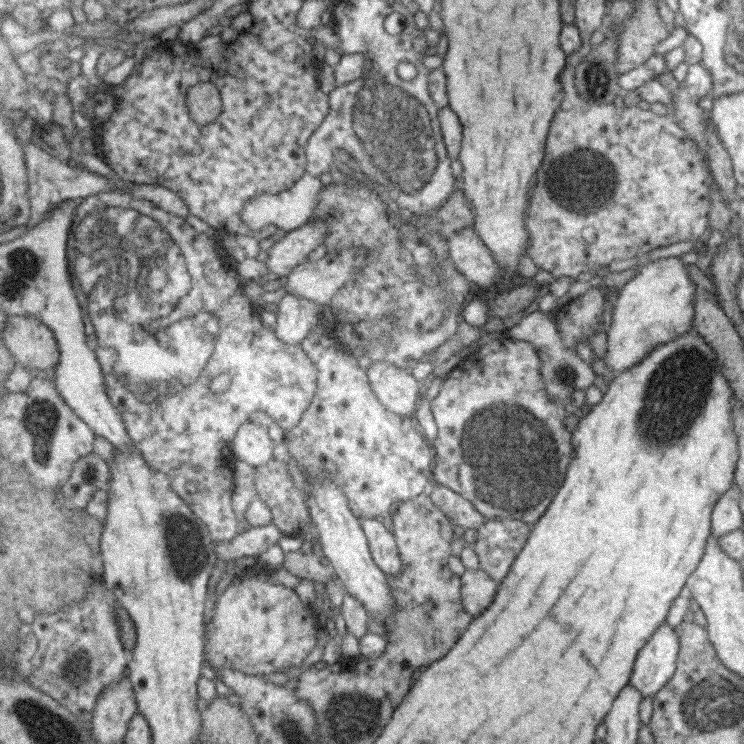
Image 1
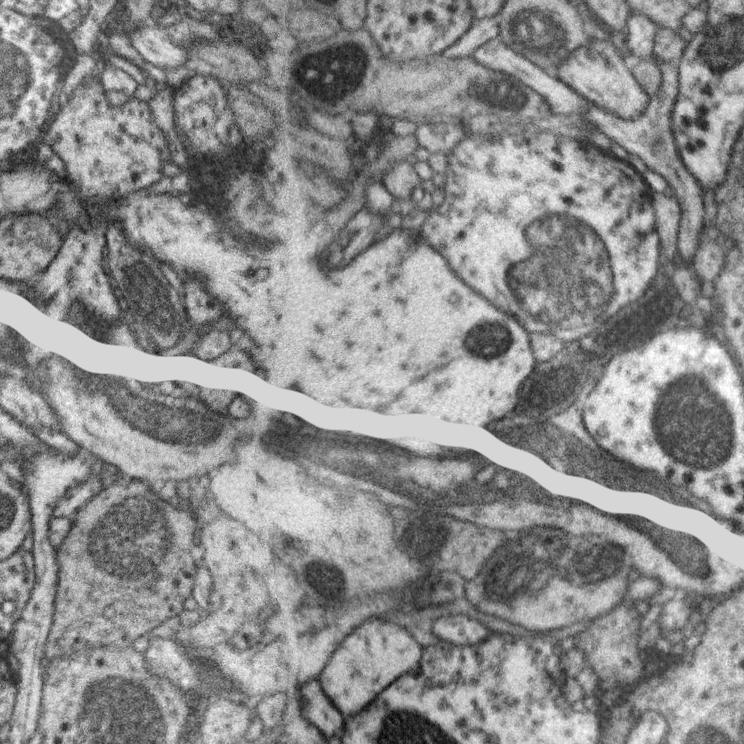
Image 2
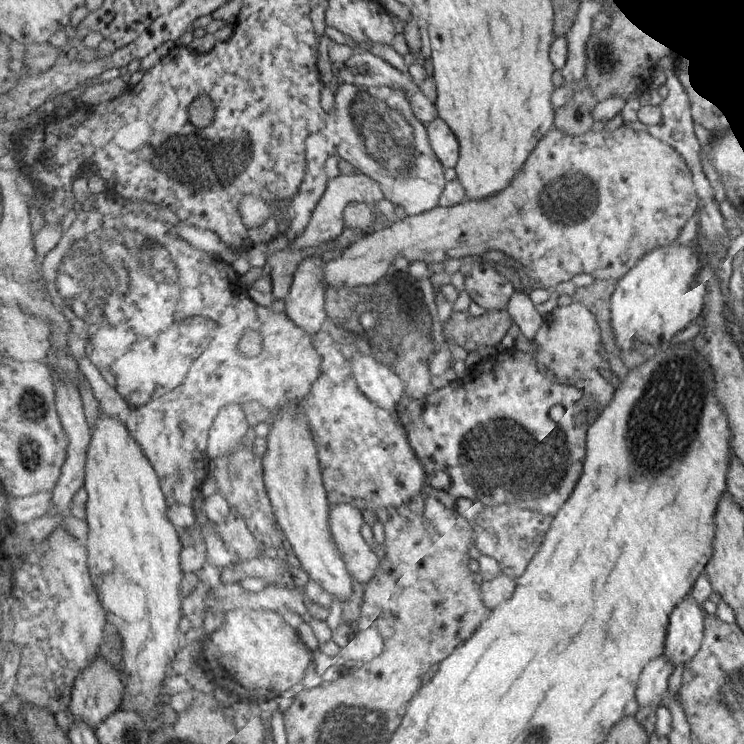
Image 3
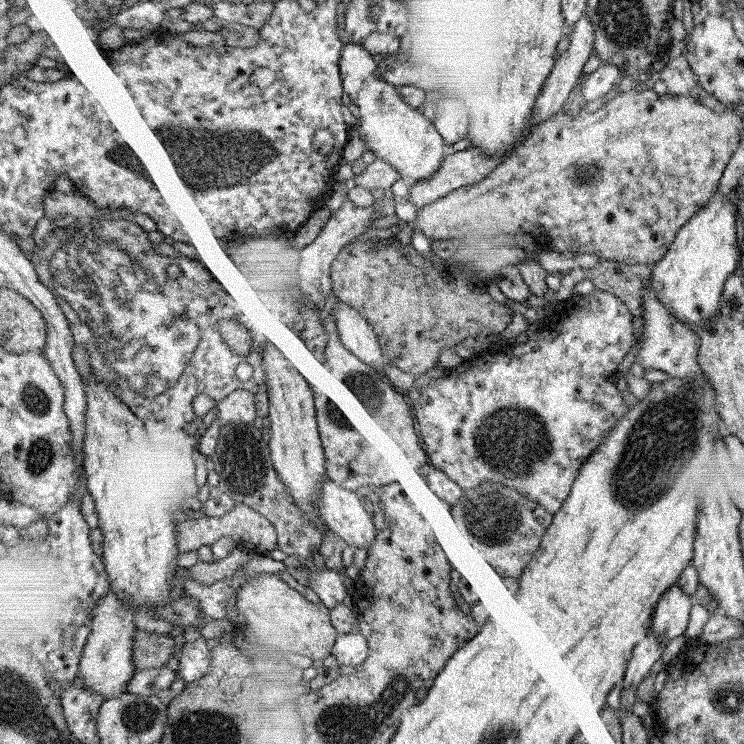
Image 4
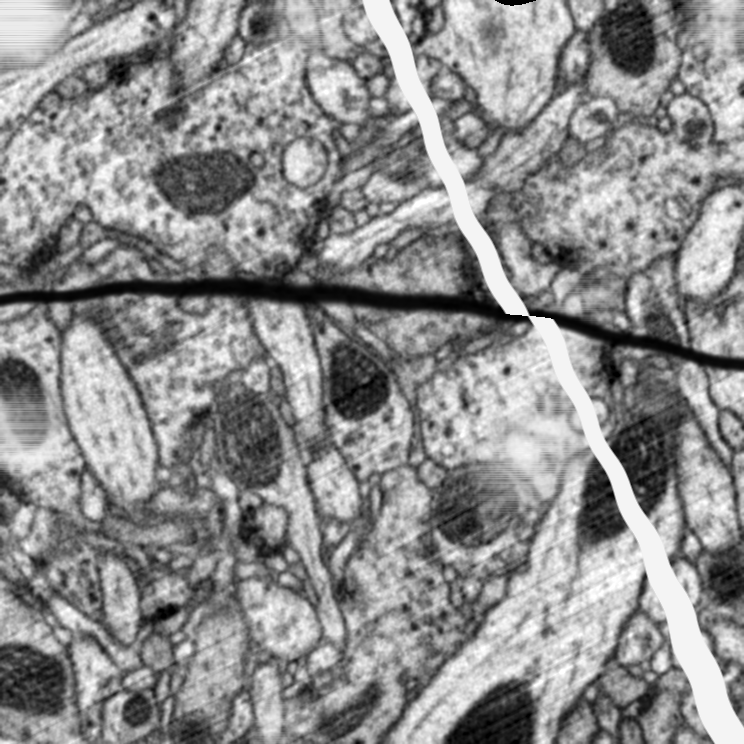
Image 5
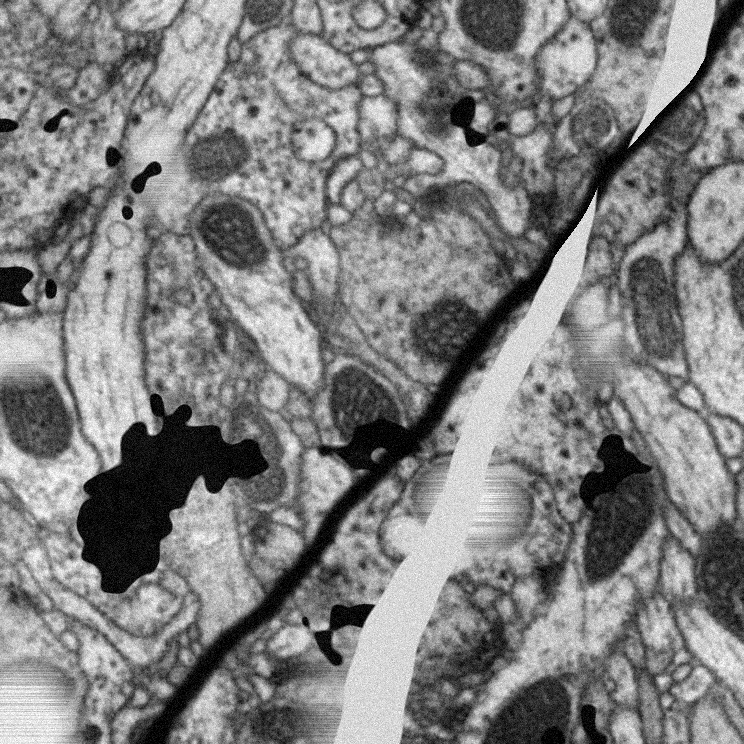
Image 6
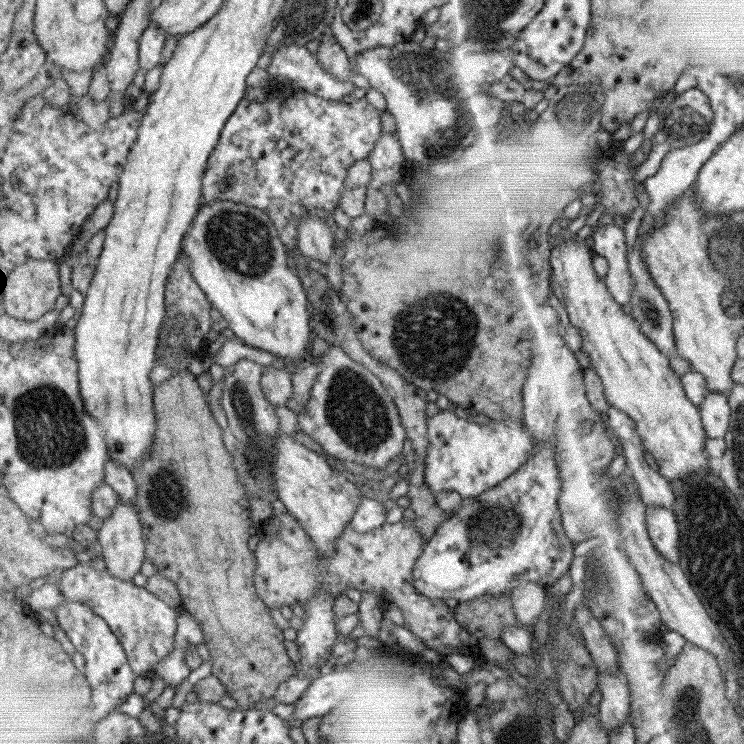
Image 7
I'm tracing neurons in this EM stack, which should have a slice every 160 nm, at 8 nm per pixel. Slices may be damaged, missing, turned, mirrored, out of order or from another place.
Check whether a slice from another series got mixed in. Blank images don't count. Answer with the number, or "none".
2

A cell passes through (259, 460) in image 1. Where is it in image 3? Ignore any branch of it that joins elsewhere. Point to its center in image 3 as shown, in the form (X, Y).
(231, 427)

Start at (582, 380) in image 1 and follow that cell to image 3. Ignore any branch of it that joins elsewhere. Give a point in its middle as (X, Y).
(521, 307)

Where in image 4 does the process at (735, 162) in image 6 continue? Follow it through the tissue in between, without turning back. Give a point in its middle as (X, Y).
(691, 282)

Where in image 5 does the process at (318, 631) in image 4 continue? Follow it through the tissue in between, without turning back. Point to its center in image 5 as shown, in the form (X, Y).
(285, 623)

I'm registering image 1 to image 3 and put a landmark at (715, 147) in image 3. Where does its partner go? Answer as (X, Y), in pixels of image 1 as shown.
(732, 132)

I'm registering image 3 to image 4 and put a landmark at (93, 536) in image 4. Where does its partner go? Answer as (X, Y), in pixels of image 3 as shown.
(86, 531)

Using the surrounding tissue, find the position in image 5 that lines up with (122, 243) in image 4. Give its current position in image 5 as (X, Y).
(125, 260)

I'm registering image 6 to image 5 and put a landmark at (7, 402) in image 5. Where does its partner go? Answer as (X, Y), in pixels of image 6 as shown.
(17, 414)

